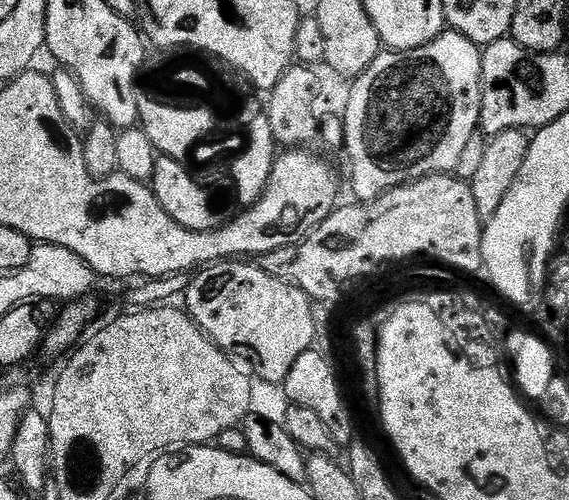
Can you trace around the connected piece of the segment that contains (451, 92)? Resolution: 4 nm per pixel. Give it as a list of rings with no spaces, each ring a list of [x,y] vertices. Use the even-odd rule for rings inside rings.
[[[447,29],[428,44],[415,50],[387,49],[385,52],[380,52],[368,69],[353,79],[351,86],[354,87],[351,88],[350,99],[346,102],[346,154],[350,157],[350,182],[354,185],[355,194],[353,197],[359,203],[371,202],[403,183],[415,182],[432,174],[449,175],[457,171],[460,155],[468,145],[468,140],[472,140],[472,136],[479,133],[482,121],[482,50],[472,40],[468,40],[463,34],[457,34],[452,29]]]

